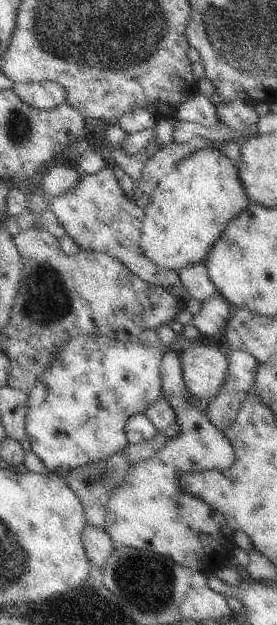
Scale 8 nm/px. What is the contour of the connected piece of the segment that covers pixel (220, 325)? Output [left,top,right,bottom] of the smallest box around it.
[190,295,232,340]

